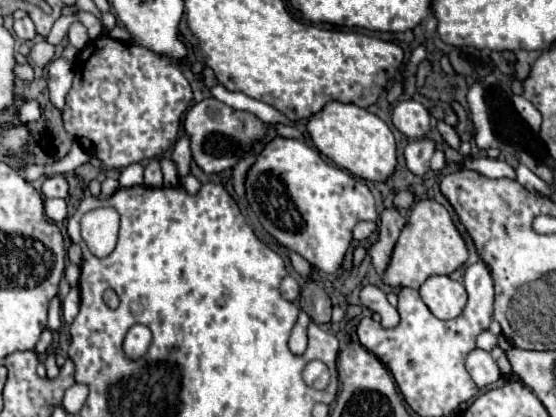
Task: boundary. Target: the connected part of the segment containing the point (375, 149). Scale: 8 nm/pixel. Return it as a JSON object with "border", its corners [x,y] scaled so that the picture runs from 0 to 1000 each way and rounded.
{"border":[[[588,247],[577,271],[567,271],[556,285],[552,314],[570,357],[613,405],[624,405],[628,415],[656,434],[696,434],[700,424],[707,424],[714,400],[710,329],[696,295],[685,290],[678,276],[664,271],[660,261],[649,261],[631,247]]]}

